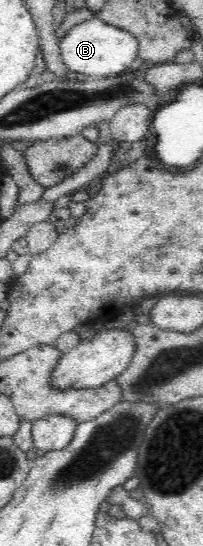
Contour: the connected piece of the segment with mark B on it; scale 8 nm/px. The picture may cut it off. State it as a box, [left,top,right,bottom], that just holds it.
[60,17,138,78]

